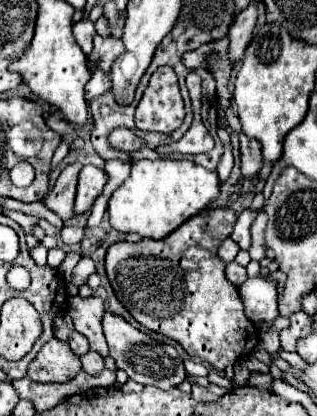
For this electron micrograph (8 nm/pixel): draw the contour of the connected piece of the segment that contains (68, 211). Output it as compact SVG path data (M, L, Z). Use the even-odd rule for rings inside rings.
M79 161L73 165L67 165L61 171L51 193L43 199L45 207L55 211L63 221L69 221L71 217L75 217L73 205L75 205L75 191L77 191L77 175L79 175L81 167L83 165Z

